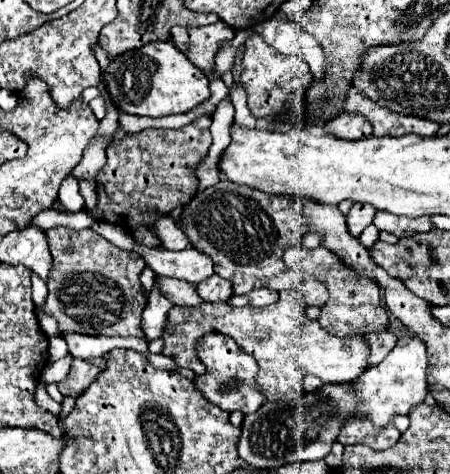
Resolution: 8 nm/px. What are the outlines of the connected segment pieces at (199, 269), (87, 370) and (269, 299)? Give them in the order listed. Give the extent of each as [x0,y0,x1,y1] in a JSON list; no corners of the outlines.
[[139,246,213,284],[57,358,101,396],[227,290,279,306]]

